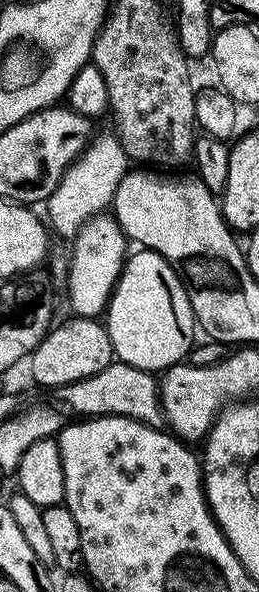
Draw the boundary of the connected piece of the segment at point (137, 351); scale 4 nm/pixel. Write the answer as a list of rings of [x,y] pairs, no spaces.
[[[141,249],[136,251],[137,253],[130,252],[125,258],[125,265],[121,269],[121,278],[117,281],[117,286],[113,289],[113,293],[109,296],[109,304],[107,306],[107,328],[109,330],[109,338],[113,344],[113,351],[116,360],[127,363],[128,365],[134,365],[140,369],[148,369],[150,371],[164,371],[170,369],[171,366],[184,362],[188,358],[189,352],[195,345],[195,339],[193,339],[193,329],[195,333],[195,322],[193,320],[193,312],[191,311],[191,303],[189,302],[189,296],[185,290],[185,284],[181,282],[176,271],[170,267],[167,262],[158,255],[153,253],[149,249]]]

